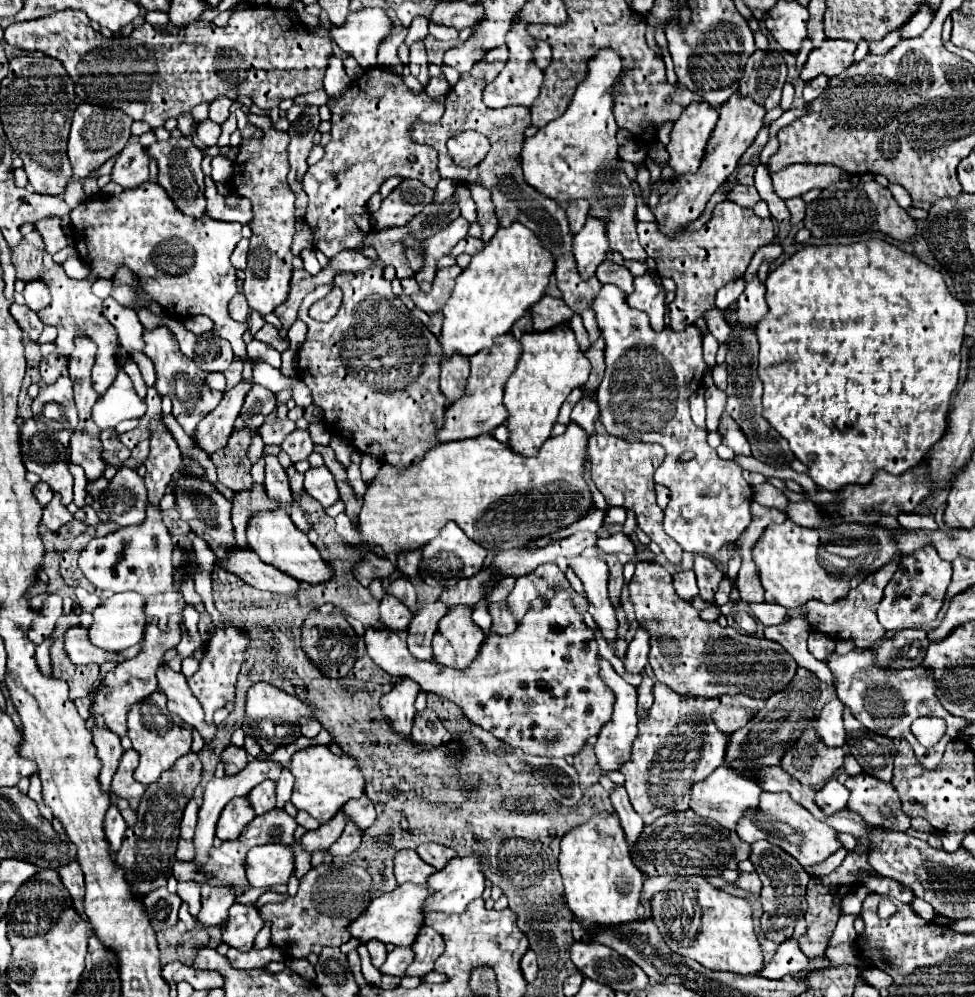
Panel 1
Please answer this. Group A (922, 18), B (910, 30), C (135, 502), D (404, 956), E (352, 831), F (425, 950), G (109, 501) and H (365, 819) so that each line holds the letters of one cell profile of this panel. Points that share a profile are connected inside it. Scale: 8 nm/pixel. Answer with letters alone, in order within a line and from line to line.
A B
C G
D
E
F
H

